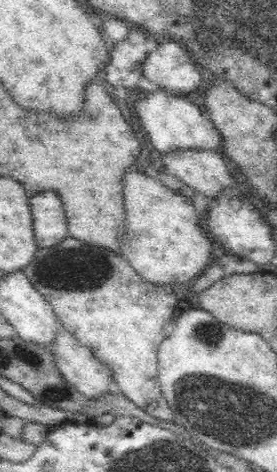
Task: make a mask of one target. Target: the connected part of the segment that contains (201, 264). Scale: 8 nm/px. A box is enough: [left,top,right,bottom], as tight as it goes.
[121,171,217,285]

